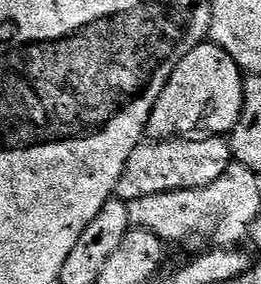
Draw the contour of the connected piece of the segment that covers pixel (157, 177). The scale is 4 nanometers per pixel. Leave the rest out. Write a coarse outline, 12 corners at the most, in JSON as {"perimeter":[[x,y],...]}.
{"perimeter":[[223,139],[149,140],[119,176],[128,204],[198,190],[231,164]]}

